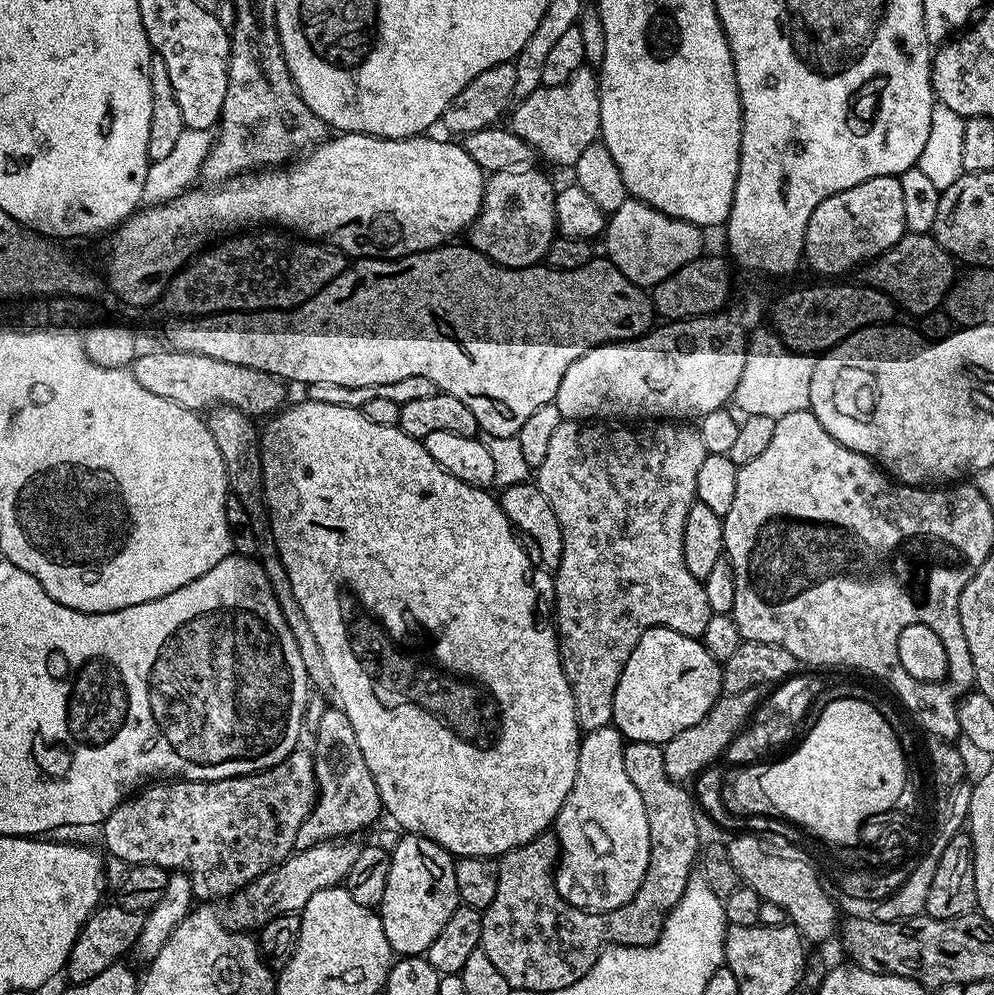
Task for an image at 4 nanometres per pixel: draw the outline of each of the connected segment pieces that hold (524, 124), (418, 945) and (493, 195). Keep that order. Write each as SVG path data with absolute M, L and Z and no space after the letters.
M591 67L580 68L565 84L542 86L511 109L510 127L552 164L575 166L600 136L600 81Z
M404 834L390 852L392 868L378 911L386 936L397 957L424 956L462 901L456 877L457 857L442 845L419 834Z
M521 166L519 168L507 168L501 172L493 172L487 177L484 185L484 202L480 207L480 213L476 216L475 222L473 222L470 229L470 240L471 247L475 248L476 251L481 252L483 256L488 257L489 260L493 260L495 264L500 264L503 268L530 268L541 263L540 260L548 251L553 251L554 245L558 240L558 229L556 227L556 194L558 191L557 185L552 185L552 180L544 172L539 172L538 169L532 168L533 166Z

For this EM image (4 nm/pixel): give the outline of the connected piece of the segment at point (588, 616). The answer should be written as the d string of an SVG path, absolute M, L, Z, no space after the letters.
M561 419L558 430L554 430L550 438L550 446L546 450L546 458L534 472L536 487L546 494L550 506L560 523L564 538L564 550L560 559L560 567L555 569L554 583L556 585L556 600L558 607L558 634L562 639L562 648L566 653L566 664L570 669L570 679L577 701L588 713L583 713L582 724L585 729L606 728L612 724L614 710L614 694L618 682L622 678L622 670L630 658L632 651L651 628L673 628L687 636L703 637L709 620L714 615L714 609L708 605L708 592L705 585L686 570L684 557L684 531L686 518L690 514L696 500L696 479L698 466L706 462L710 455L706 443L702 440L699 427L688 422L656 422L651 426L613 426L608 422L589 422L586 420Z

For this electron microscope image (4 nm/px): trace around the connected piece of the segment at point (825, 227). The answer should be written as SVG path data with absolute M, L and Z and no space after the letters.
M879 176L878 178L870 178L866 182L858 182L858 186L850 186L850 190L842 190L838 194L834 194L830 198L826 198L822 202L818 202L818 206L814 210L814 214L810 214L810 222L806 226L806 234L804 235L804 254L803 259L816 272L821 272L821 277L836 278L839 272L848 272L851 268L859 269L861 266L867 265L869 262L881 256L886 250L890 250L900 239L906 235L906 209L902 203L902 186L900 185L899 176Z

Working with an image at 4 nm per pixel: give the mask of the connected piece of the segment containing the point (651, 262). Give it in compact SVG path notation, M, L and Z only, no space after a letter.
M628 198L607 217L602 241L608 251L605 252L607 259L612 261L615 268L622 270L630 282L655 286L705 251L700 235L701 229L690 221L667 216L642 200Z

